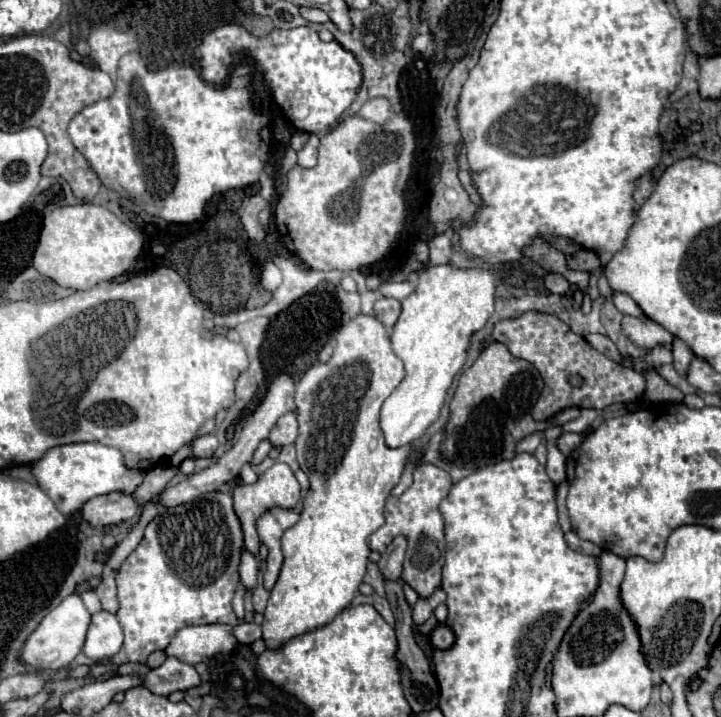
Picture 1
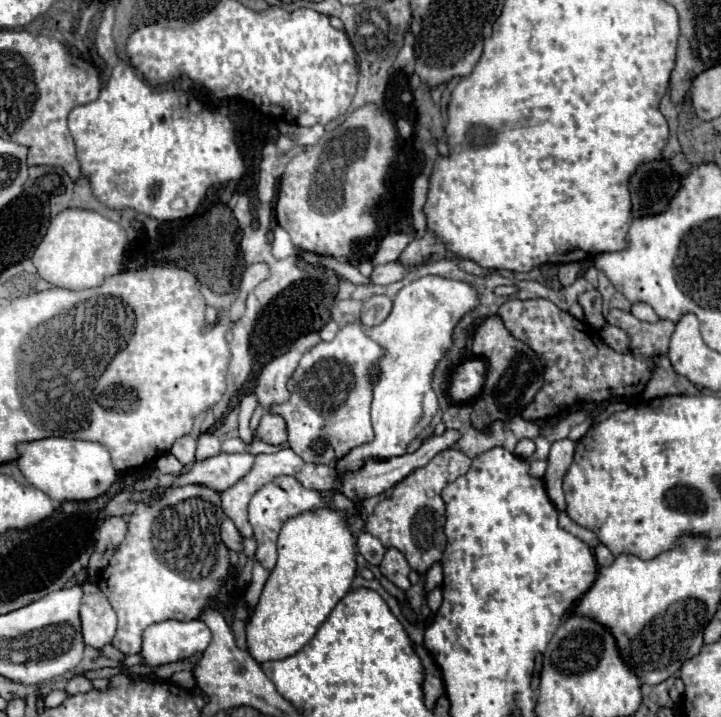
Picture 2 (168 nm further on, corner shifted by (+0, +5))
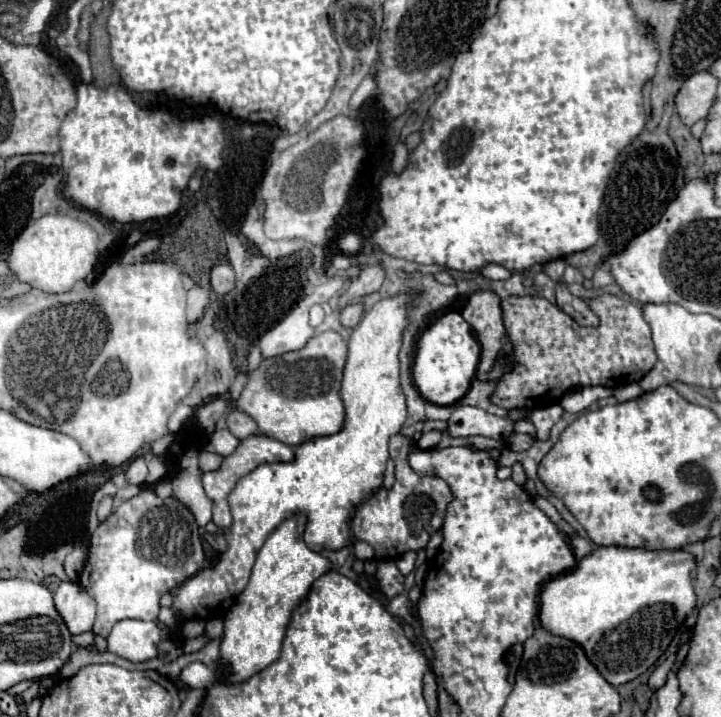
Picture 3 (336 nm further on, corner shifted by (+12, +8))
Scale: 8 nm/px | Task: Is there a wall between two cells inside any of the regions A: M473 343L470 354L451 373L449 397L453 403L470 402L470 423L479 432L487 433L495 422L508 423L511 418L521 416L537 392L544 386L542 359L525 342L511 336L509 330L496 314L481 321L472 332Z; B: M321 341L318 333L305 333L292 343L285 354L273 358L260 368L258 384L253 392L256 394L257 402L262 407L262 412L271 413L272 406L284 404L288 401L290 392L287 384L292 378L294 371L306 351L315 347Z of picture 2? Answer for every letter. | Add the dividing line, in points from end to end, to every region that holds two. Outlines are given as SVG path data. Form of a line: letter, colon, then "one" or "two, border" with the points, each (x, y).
A: two, border (468, 355), (479, 357), (484, 362), (484, 378), (481, 390), (470, 402)
B: one

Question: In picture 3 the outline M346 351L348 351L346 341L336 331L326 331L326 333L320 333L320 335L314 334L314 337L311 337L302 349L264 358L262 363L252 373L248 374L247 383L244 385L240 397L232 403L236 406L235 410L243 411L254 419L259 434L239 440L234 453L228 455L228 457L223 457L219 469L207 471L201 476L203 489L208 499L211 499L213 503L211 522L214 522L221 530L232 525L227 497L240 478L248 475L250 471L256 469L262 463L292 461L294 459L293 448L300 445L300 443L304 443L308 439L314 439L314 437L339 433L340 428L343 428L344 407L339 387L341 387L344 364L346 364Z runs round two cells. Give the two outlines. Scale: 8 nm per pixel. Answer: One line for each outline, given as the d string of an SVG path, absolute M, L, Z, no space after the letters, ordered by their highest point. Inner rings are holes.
M326 331L314 337L297 351L264 358L248 374L246 385L233 405L254 419L259 434L297 447L300 443L339 433L344 424L344 407L340 397L346 341L336 331Z
M257 434L239 440L238 447L234 450L234 453L228 455L228 457L223 457L219 469L207 471L207 473L203 473L201 476L203 489L208 499L211 499L213 503L211 522L214 522L221 530L227 529L232 525L232 517L227 497L240 478L244 477L244 475L248 475L250 471L256 469L256 467L262 465L262 463L287 462L292 461L292 459L294 459L293 447L276 441L276 439L266 437L266 435Z

